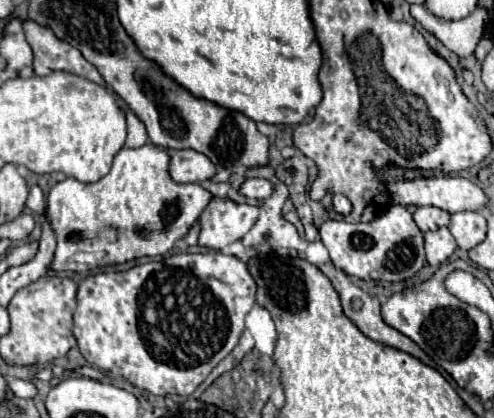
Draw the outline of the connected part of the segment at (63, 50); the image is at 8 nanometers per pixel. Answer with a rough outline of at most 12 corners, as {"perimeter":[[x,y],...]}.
{"perimeter":[[26,20],[36,76],[62,70],[106,86],[98,70],[50,28]]}

